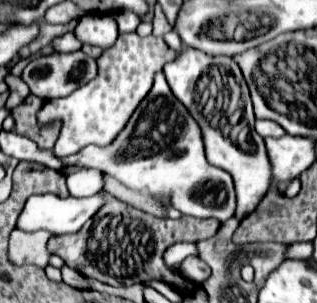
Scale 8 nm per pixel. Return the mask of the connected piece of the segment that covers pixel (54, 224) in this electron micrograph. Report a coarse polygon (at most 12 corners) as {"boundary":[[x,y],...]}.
{"boundary":[[31,196],[17,228],[73,234],[105,198]]}

